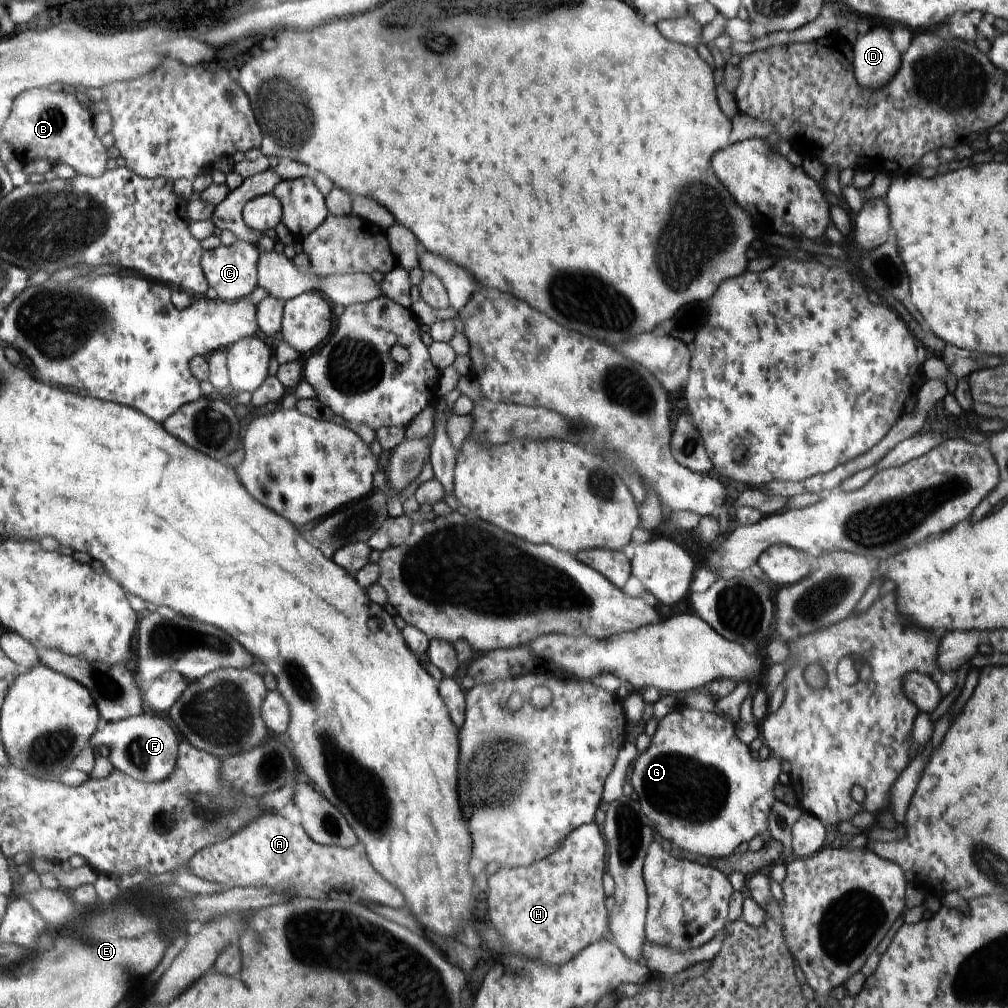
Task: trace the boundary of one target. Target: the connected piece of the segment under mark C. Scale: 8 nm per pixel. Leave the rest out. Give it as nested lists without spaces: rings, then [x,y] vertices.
[[[237,240],[233,245],[219,245],[218,247],[205,250],[201,257],[202,272],[214,288],[222,301],[240,301],[256,290],[257,270],[261,254],[254,248],[253,244]]]

